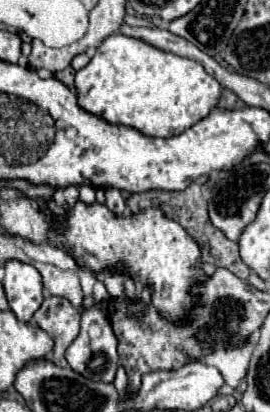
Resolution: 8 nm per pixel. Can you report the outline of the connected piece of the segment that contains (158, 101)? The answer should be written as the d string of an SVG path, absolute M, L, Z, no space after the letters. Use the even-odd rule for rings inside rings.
M111 34L109 38L103 40L91 62L75 74L75 86L77 86L79 106L83 110L97 114L111 124L131 126L141 134L153 138L171 138L191 128L195 122L203 120L219 104L223 92L223 86L211 74L207 74L199 62L165 52L143 40L123 34Z

